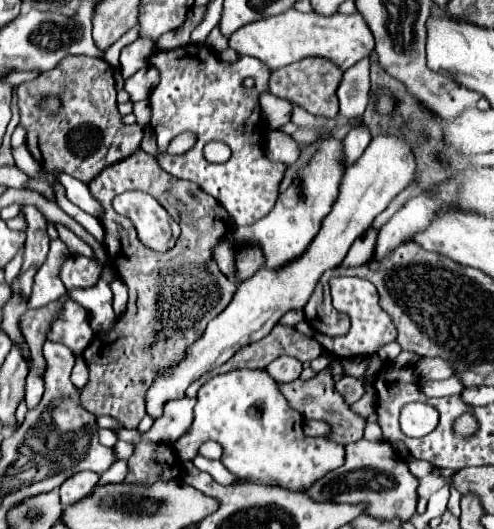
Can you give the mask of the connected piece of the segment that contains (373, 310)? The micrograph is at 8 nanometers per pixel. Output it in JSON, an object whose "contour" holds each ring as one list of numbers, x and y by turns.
{"contour":[[339,276,339,278,331,278,329,286,331,286,331,296,333,296,333,306,343,306,345,312,349,312,351,330,337,338,315,332,313,338,325,348,327,354,331,354,335,358,369,358,369,356,377,354,377,350,381,346,397,340,397,328,395,328,393,320,389,318,389,314,379,306,379,294,369,280]]}

